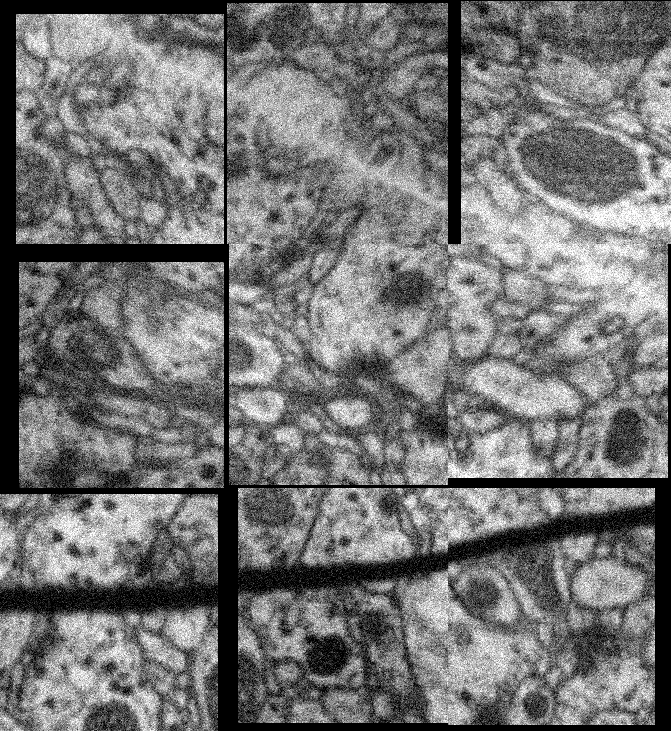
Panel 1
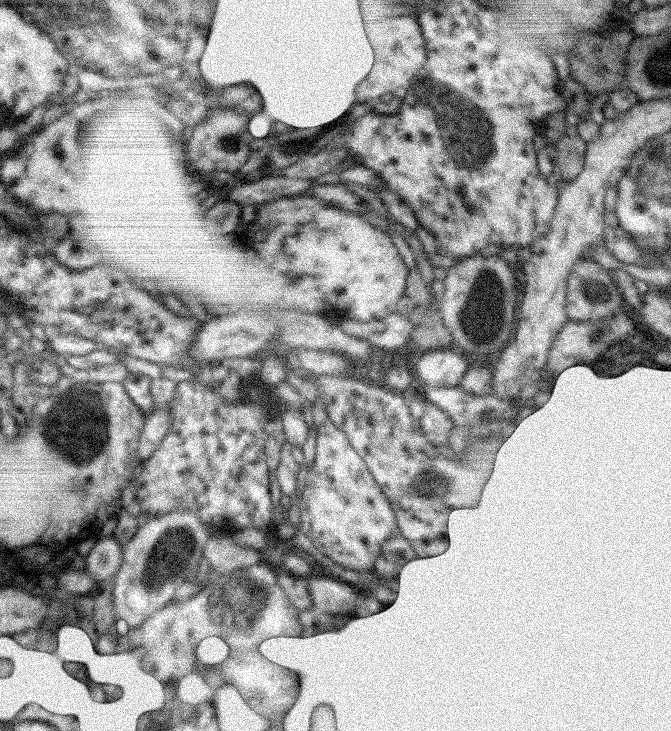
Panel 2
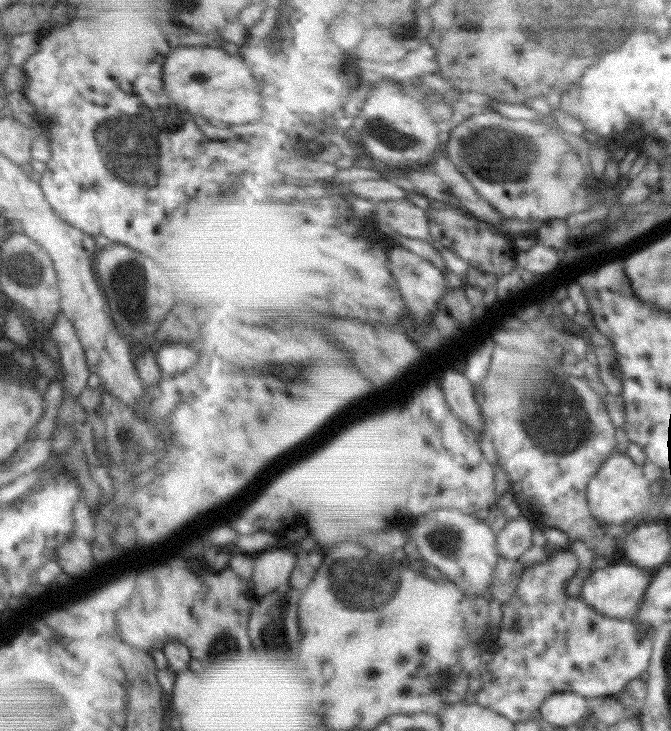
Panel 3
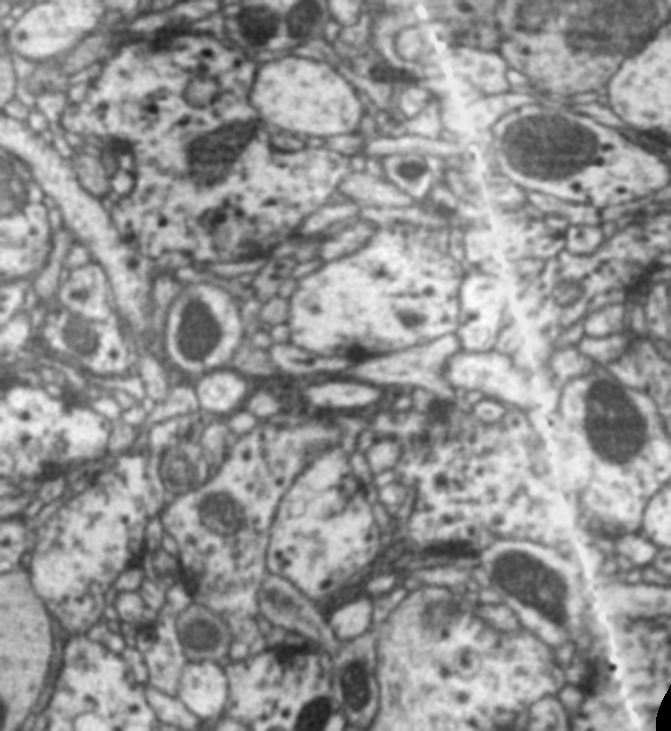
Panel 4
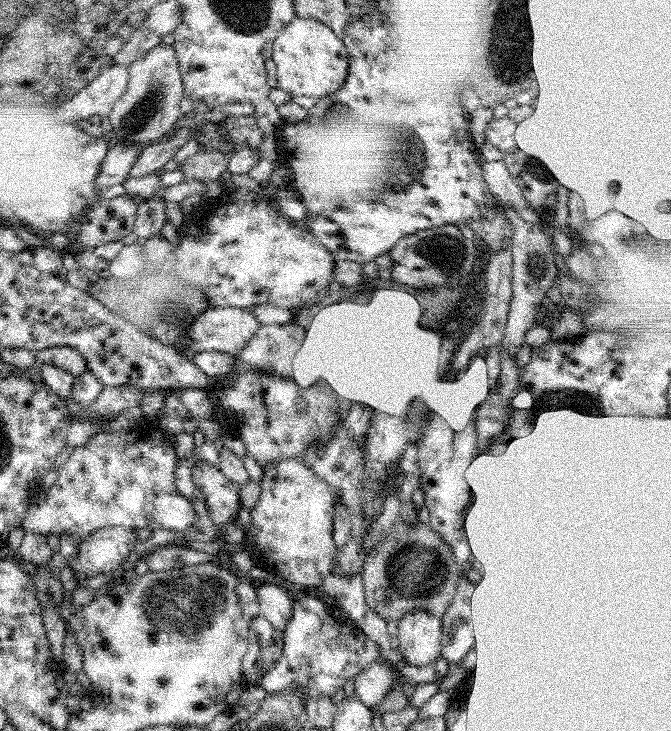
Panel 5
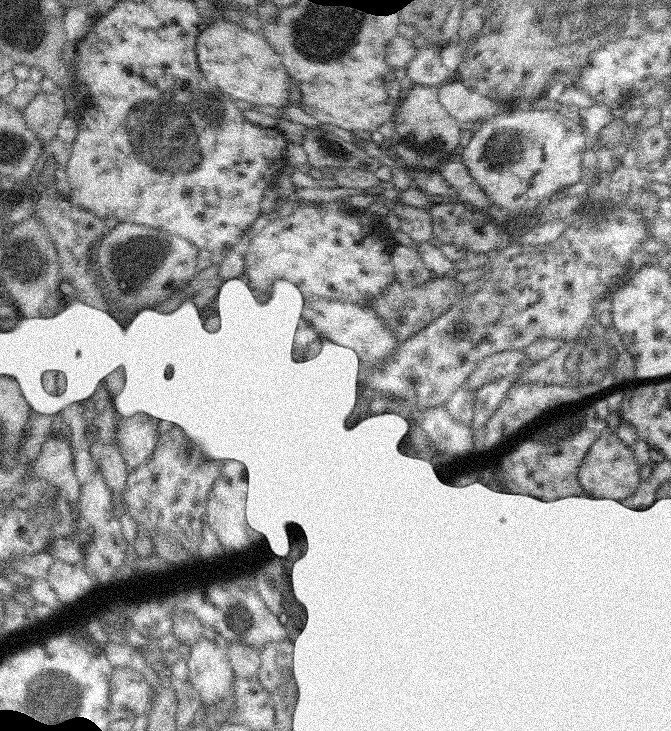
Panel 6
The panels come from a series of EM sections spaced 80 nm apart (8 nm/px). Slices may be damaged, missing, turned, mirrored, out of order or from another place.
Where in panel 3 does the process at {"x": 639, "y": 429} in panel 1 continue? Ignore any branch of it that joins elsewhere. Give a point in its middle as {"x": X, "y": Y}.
{"x": 551, "y": 430}

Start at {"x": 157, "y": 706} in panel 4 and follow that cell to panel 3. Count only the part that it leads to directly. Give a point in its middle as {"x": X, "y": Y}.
{"x": 63, "y": 624}

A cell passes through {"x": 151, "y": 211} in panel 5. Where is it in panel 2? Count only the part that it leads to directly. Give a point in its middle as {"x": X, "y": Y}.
{"x": 220, "y": 219}

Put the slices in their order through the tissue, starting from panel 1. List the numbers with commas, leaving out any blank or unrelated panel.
1, 4, 2, 3, 6, 5

